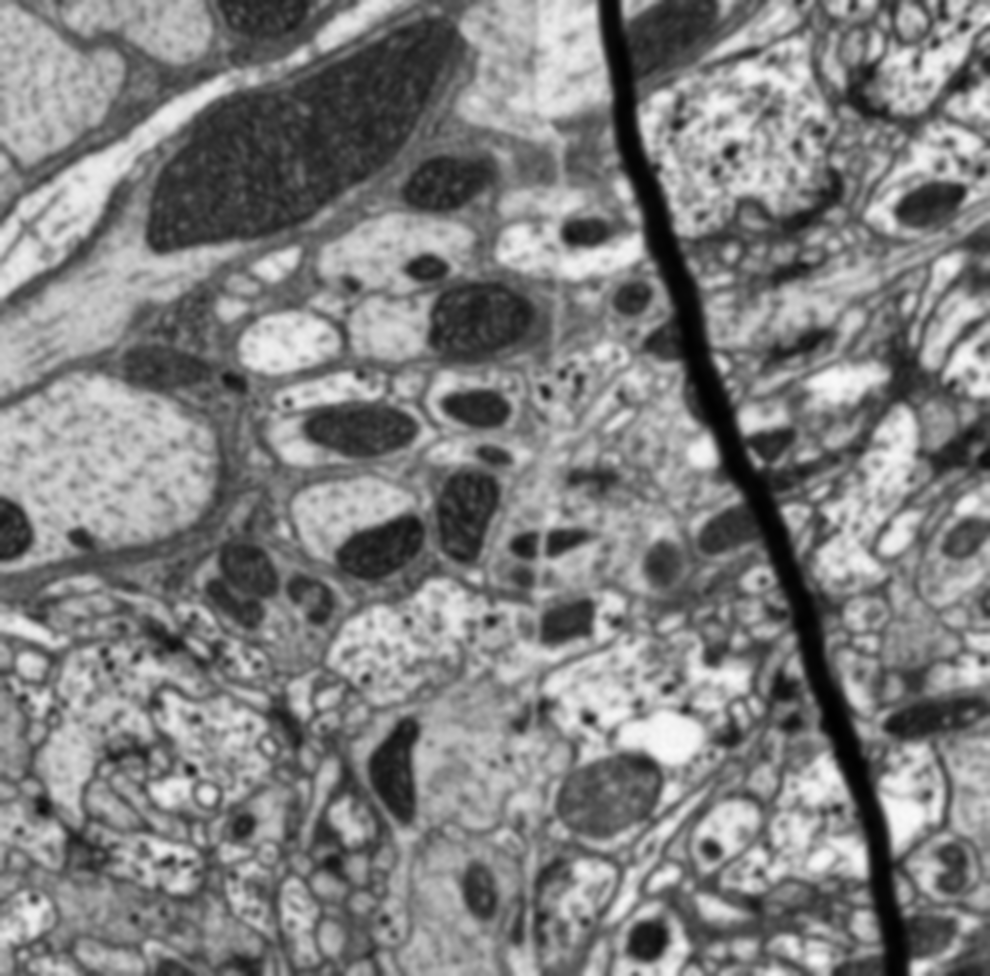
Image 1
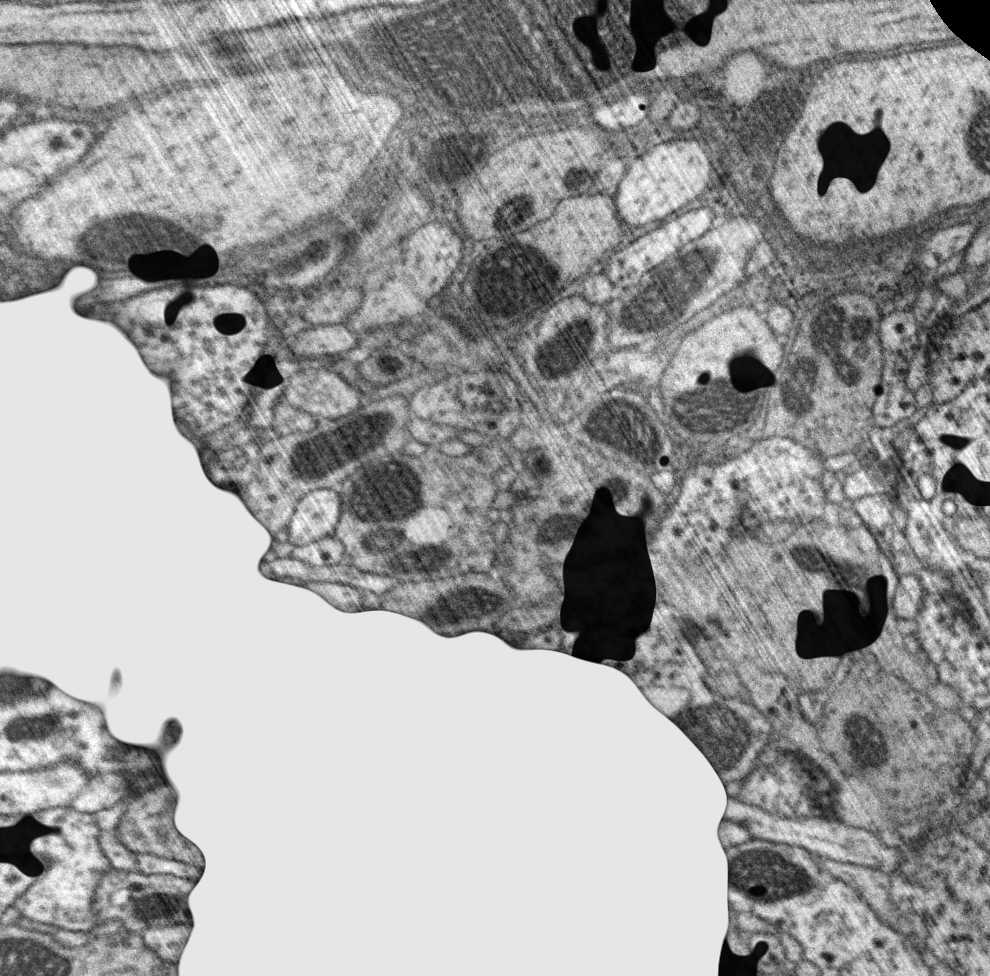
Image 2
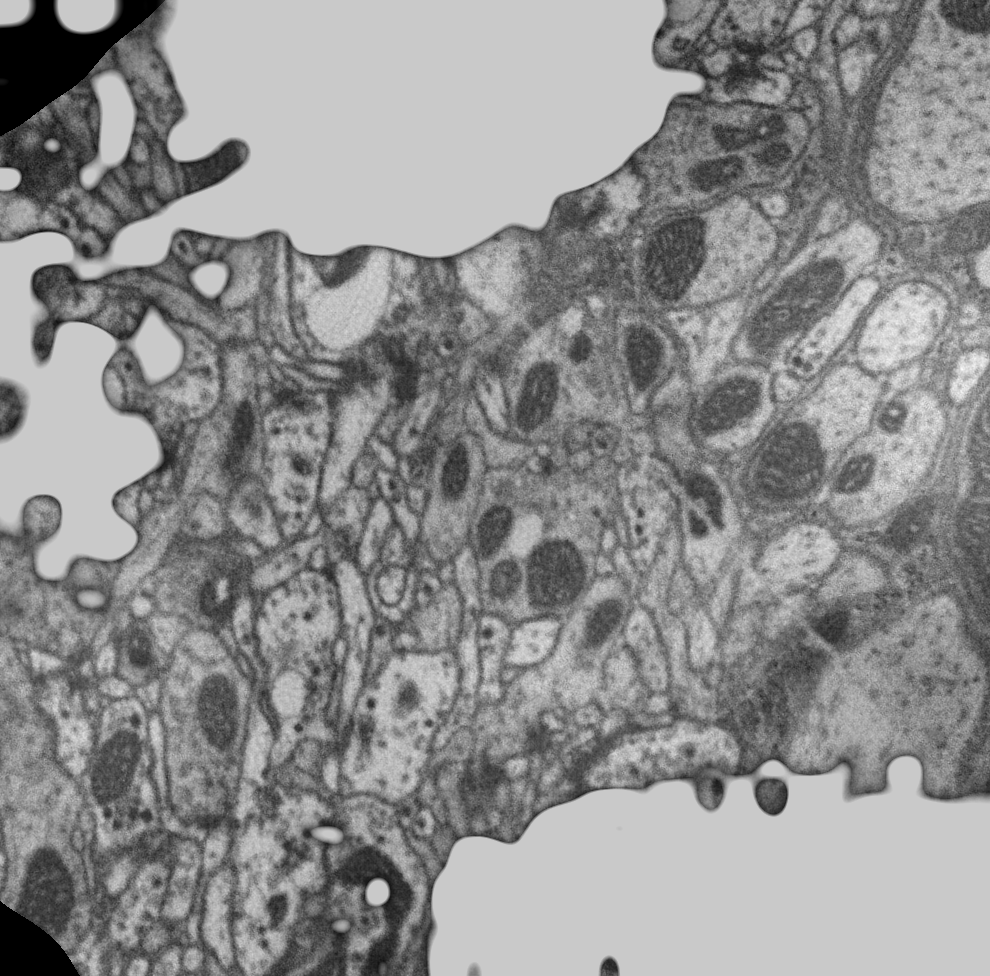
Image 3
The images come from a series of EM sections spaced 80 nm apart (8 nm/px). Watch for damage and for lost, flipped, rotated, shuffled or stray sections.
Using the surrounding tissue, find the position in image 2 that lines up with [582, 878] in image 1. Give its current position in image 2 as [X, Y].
[779, 786]

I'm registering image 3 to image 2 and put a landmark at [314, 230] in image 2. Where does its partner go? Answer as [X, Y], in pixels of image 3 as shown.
[808, 677]

